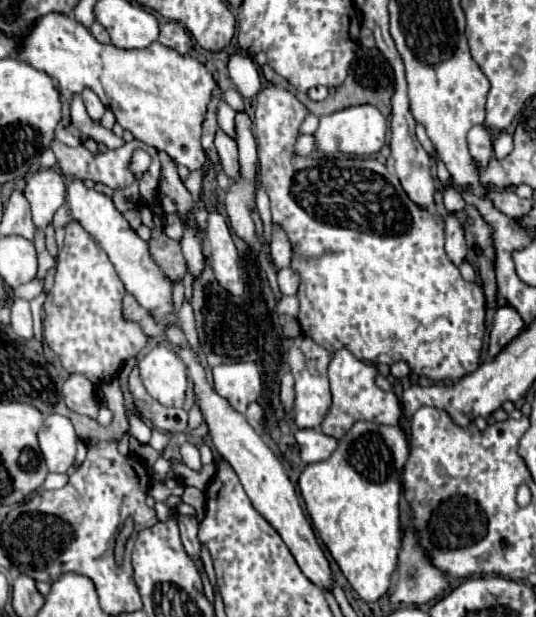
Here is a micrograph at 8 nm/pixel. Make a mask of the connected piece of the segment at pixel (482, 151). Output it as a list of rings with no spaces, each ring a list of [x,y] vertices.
[[[484,125],[472,127],[468,131],[468,149],[470,149],[470,155],[474,157],[474,161],[480,167],[486,167],[486,163],[492,159],[492,155],[494,155],[492,137],[490,137],[490,131]]]

